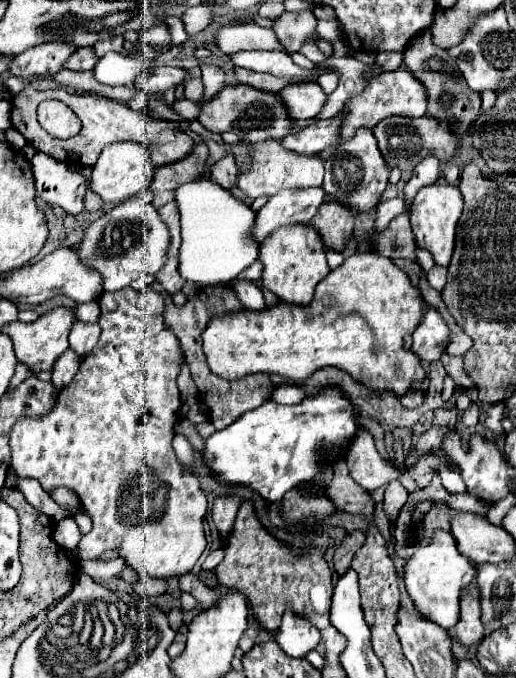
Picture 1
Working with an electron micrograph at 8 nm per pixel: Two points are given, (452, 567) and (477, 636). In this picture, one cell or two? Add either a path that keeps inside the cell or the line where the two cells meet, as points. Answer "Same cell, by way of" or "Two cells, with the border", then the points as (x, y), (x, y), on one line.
Two cells, with the border (453, 632), (460, 616), (460, 593), (476, 577)

